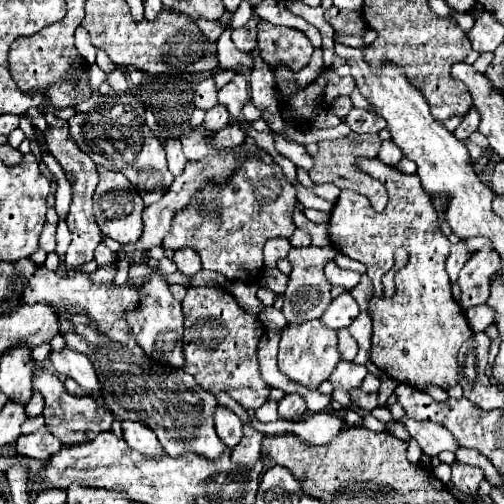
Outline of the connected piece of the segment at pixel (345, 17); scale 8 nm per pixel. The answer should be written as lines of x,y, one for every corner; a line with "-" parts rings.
330,7
324,11
324,17
340,35
364,35
366,33
366,27
362,25
362,19
356,11
340,11
338,7

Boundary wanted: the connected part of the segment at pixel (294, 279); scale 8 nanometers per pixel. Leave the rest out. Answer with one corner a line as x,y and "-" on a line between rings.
294,247
288,253
288,261
292,263
292,273
290,273
290,283
288,283
286,293
284,293
284,315
288,323
306,323
312,319
318,319
322,315
322,309
326,309
326,305
330,305
332,297
330,297
330,283
324,277
324,263
328,259
336,257
336,249
334,247

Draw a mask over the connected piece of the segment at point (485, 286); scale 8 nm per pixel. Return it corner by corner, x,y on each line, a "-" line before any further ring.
484,245
476,251
460,271
458,285
462,289
462,307
470,309
474,305
482,305
490,297
490,275
498,269
498,253

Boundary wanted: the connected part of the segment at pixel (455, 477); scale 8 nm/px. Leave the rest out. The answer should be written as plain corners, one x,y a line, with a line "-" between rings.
454,463
452,465
452,485
460,491
460,493
476,493
480,483
484,479
484,473
480,467
472,467
472,465
462,465
462,463

